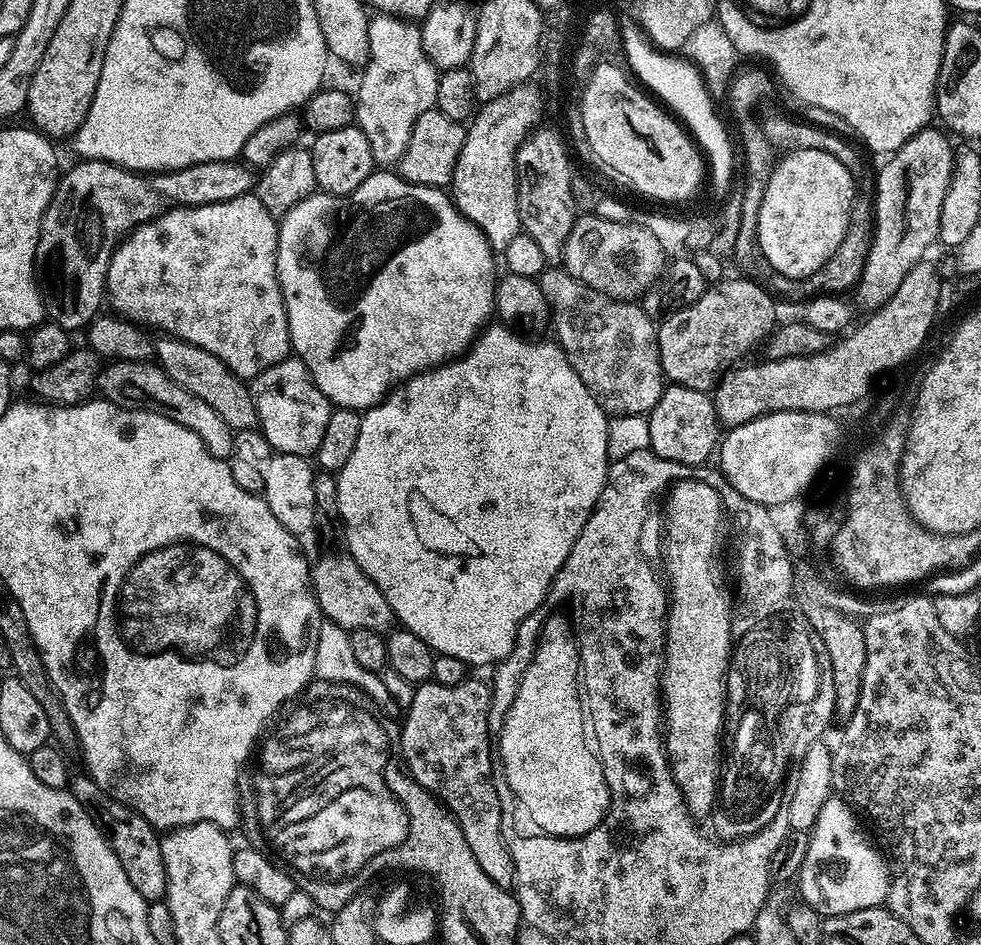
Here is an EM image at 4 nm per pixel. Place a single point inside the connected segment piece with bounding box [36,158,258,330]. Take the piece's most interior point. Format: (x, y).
(96, 204)

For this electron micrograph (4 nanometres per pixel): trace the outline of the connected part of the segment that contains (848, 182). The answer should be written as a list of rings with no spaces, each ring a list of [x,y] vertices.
[[[820,149],[798,150],[781,155],[770,174],[768,185],[759,197],[761,210],[758,211],[757,224],[758,252],[768,259],[771,271],[796,280],[814,274],[835,254],[838,246],[842,246],[856,193],[856,181],[853,180],[850,170],[846,170],[846,166],[838,162],[838,158]]]

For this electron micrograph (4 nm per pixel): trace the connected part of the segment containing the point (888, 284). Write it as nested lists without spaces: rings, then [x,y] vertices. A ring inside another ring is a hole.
[[[929,126],[922,129],[897,152],[891,153],[885,159],[888,161],[881,166],[880,173],[875,173],[872,245],[861,278],[854,287],[856,304],[864,314],[876,312],[890,302],[890,298],[894,298],[894,290],[902,286],[902,278],[906,278],[906,274],[910,274],[913,266],[920,262],[916,252],[927,253],[931,244],[937,243],[942,198],[946,198],[946,190],[950,186],[954,159],[954,144],[937,128]]]

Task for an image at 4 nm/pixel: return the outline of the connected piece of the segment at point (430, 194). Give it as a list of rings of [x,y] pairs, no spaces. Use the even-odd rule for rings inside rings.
[[[376,170],[351,196],[332,196],[319,190],[312,193],[294,210],[290,210],[279,221],[280,237],[276,251],[276,273],[280,289],[284,295],[284,305],[288,311],[288,329],[292,335],[295,355],[308,368],[313,382],[335,407],[367,410],[379,404],[393,388],[404,383],[419,372],[437,368],[439,364],[464,355],[472,347],[478,333],[489,323],[488,315],[493,315],[496,306],[496,281],[498,256],[492,243],[485,238],[482,230],[474,226],[457,210],[451,195],[443,188],[431,188],[421,184],[409,184],[392,170]]]

